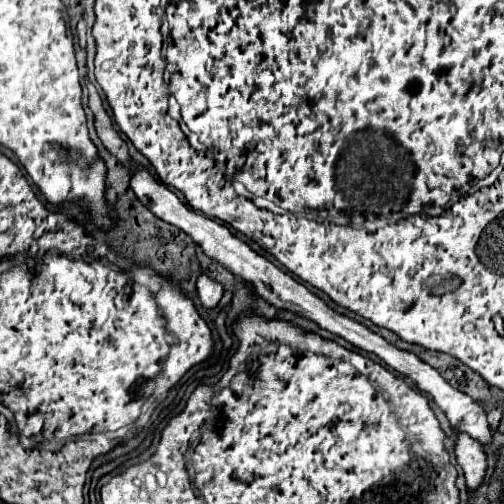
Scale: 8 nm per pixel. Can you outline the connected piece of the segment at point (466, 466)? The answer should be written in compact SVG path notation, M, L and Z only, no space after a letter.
M458 433L456 457L458 457L458 463L464 471L468 491L476 493L480 489L480 485L484 483L484 475L488 469L488 461L482 451L482 445L476 439L468 437L466 433Z

